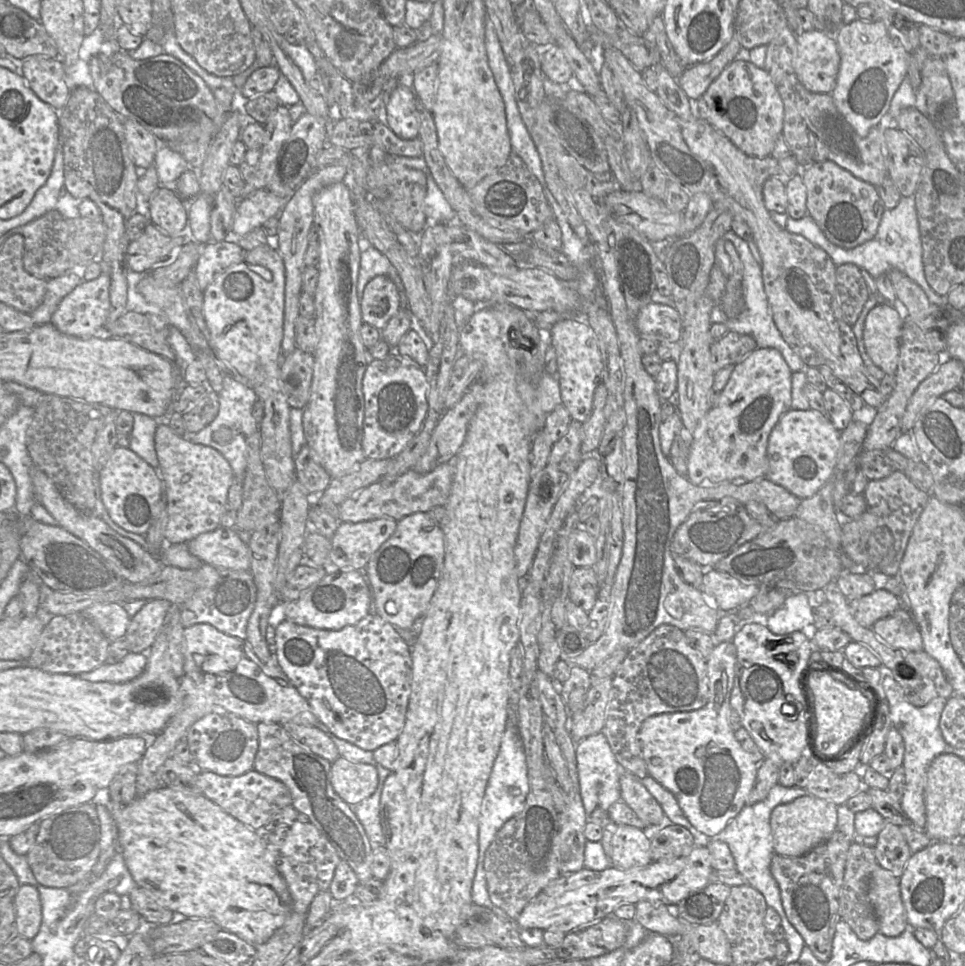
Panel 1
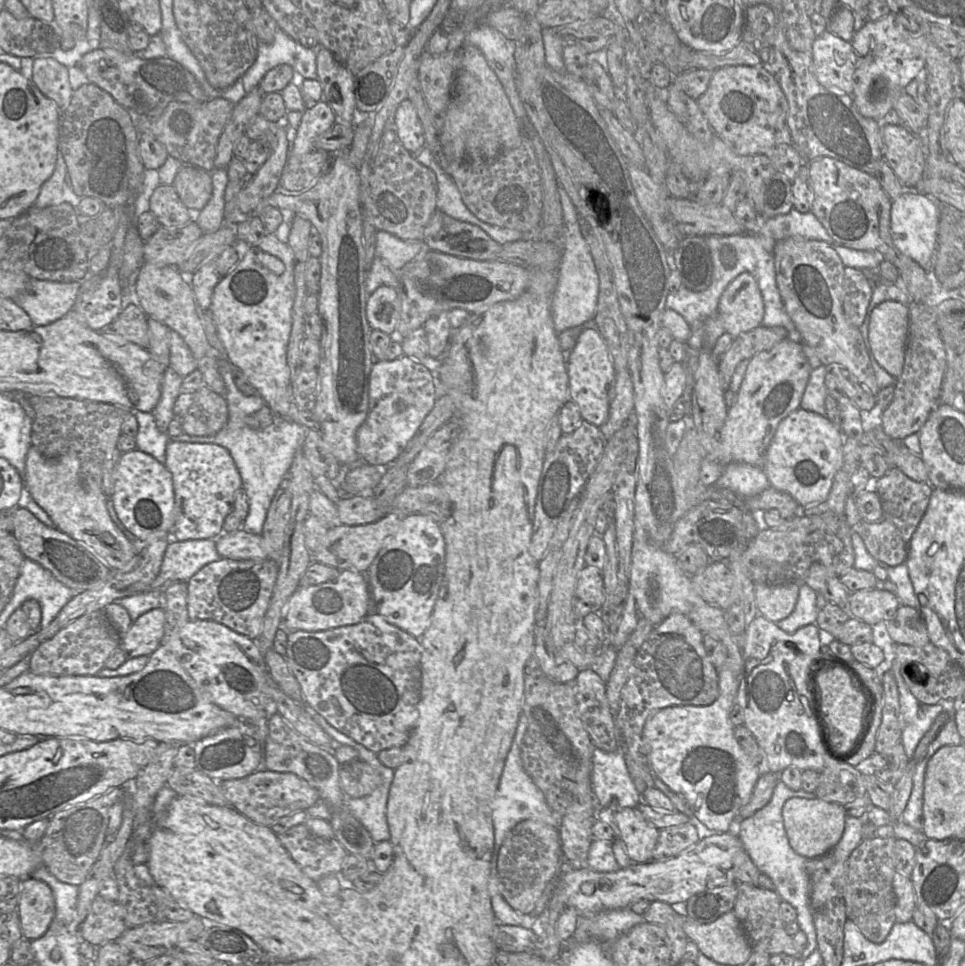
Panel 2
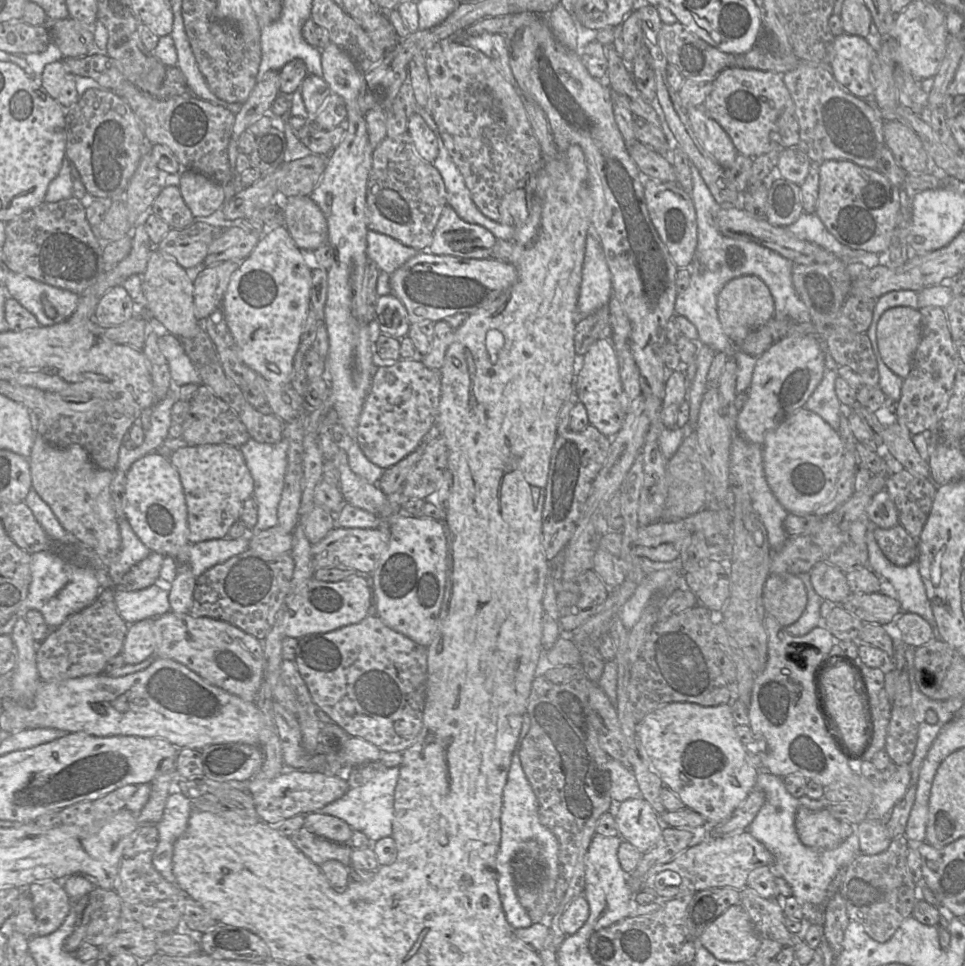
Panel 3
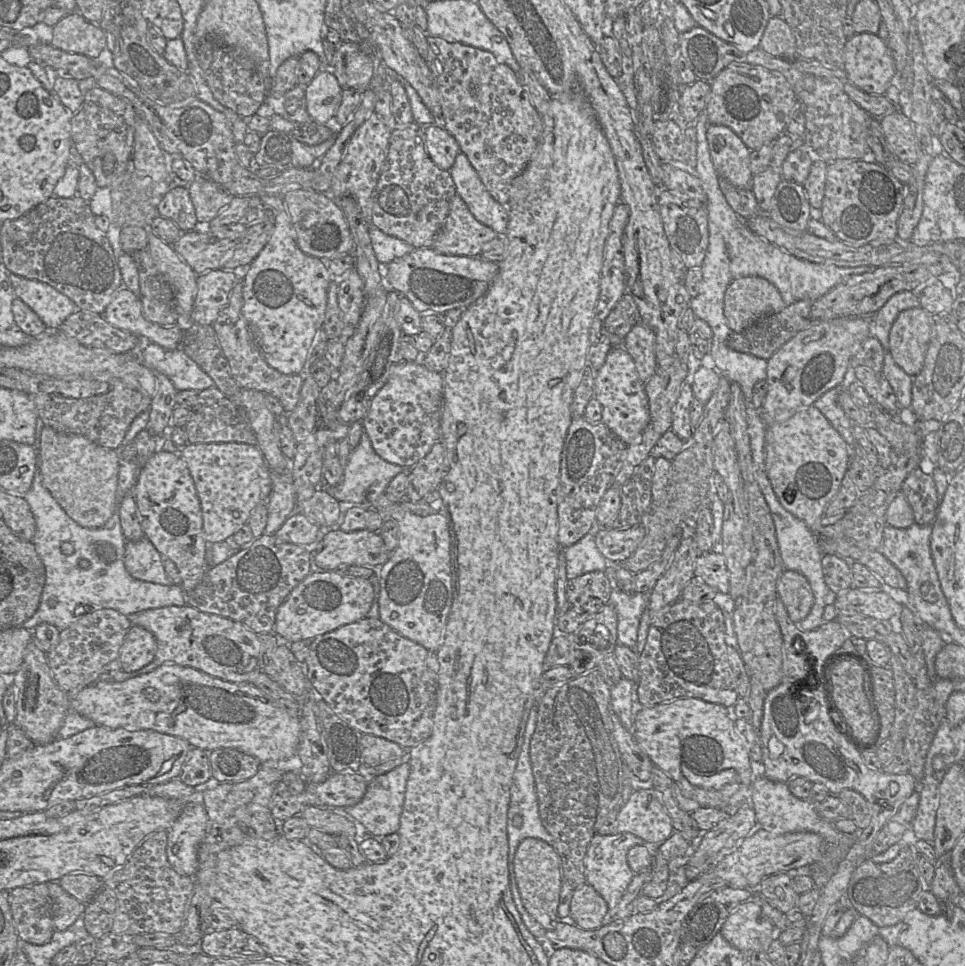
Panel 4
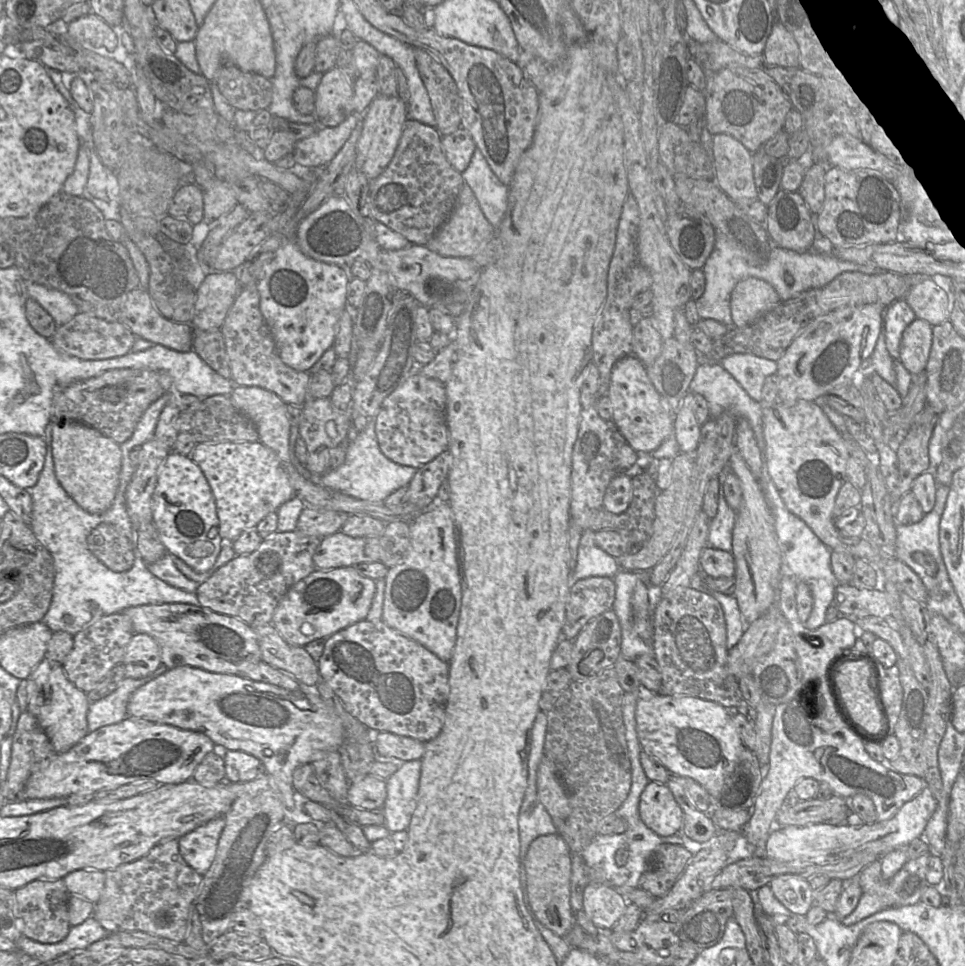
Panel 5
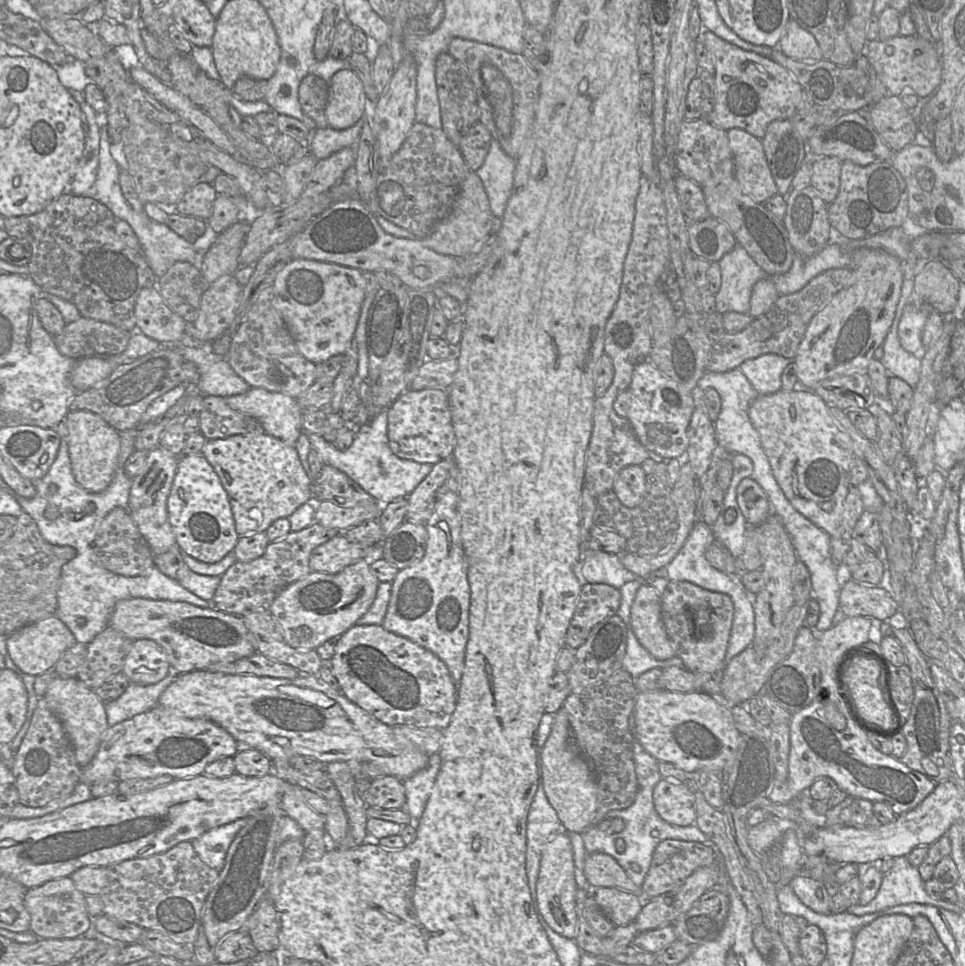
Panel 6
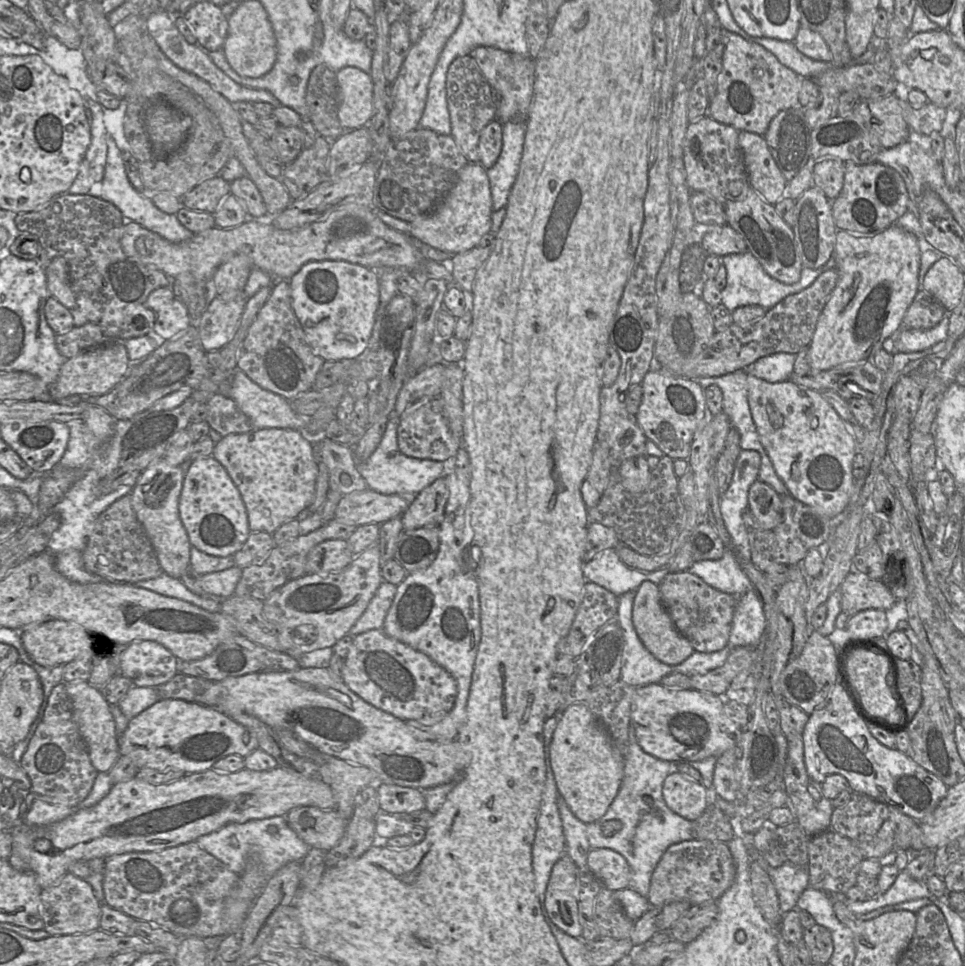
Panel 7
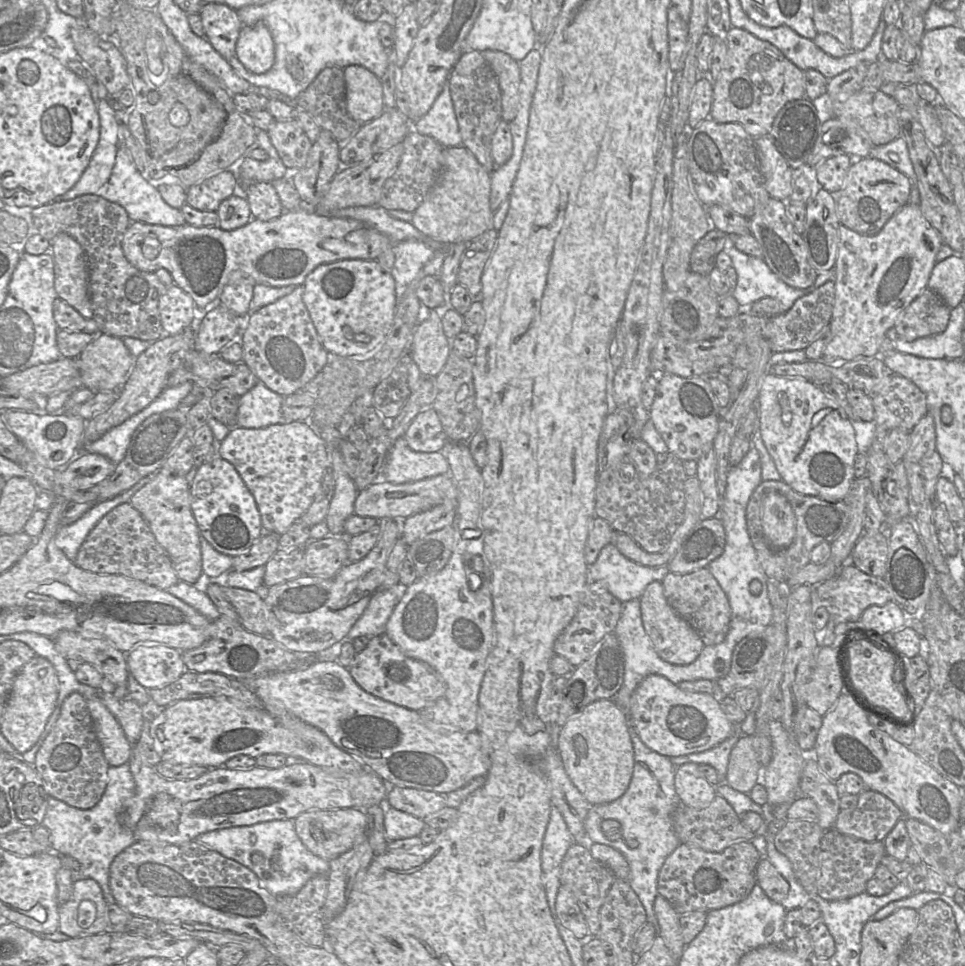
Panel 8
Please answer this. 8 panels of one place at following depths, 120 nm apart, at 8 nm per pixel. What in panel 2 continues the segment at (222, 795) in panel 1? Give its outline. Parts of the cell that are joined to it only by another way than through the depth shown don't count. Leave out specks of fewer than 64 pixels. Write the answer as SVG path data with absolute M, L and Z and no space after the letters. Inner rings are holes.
M260 768L241 779L218 781L232 808L251 821L271 827L280 818L305 811L320 801L318 791L307 781L288 772L273 772Z

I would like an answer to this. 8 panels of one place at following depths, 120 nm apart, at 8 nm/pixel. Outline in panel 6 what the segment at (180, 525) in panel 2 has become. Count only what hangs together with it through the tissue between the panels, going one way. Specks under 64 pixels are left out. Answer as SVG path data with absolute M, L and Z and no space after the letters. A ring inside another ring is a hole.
M265 432L260 435L233 435L225 439L206 440L201 455L213 467L227 492L239 537L265 532L275 520L288 518L302 504L314 501L313 482L304 470L295 447Z

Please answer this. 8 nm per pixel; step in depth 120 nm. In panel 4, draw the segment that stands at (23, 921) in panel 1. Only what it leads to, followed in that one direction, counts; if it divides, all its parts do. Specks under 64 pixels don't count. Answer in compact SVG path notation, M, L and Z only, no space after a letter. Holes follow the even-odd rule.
M47 882L56 931L71 926L85 910L85 904L67 893L57 882Z

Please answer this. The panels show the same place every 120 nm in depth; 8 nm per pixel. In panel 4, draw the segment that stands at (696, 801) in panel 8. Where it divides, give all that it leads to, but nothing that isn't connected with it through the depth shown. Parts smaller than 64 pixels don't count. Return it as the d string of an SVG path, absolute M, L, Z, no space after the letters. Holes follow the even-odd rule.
M652 787L636 789L618 811L616 833L634 834L641 838L645 845L659 845L674 832L671 818L661 802L661 796Z

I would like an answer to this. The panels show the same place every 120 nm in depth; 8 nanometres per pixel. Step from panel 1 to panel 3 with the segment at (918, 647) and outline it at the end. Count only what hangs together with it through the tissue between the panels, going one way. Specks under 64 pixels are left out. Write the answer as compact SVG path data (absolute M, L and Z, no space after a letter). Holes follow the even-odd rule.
M901 611L895 619L895 625L906 646L919 647L937 638L935 629L916 613Z

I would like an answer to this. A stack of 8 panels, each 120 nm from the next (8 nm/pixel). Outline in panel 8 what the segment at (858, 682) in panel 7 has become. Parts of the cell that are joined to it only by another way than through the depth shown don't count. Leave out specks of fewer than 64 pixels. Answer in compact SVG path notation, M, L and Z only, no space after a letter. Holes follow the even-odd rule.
M858 635L849 648L850 676L866 697L874 704L883 706L896 716L903 717L908 712L908 701L893 680L894 657L877 647L867 638Z

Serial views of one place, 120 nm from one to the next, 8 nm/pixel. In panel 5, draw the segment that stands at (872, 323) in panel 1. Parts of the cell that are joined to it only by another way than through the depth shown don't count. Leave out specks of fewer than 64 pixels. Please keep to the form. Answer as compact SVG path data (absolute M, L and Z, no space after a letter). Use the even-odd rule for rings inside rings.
M916 317L903 332L899 360L912 375L925 370L933 344L933 328L927 320Z

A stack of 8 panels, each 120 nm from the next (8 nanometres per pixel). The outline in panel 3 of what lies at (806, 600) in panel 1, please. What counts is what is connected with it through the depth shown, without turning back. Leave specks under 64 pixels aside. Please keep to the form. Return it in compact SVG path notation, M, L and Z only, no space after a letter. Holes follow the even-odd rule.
M809 573L799 574L807 590L807 605L800 618L793 624L785 627L794 636L802 636L817 626L825 627L825 618L821 617L820 607L823 598L817 594L810 581Z

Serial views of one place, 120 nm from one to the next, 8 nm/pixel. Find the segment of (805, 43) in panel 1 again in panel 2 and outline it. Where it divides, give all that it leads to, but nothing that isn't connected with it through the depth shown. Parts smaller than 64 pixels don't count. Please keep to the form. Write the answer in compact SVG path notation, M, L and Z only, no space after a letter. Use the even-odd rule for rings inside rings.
M827 30L815 38L811 56L813 73L822 86L852 94L857 56L851 42Z

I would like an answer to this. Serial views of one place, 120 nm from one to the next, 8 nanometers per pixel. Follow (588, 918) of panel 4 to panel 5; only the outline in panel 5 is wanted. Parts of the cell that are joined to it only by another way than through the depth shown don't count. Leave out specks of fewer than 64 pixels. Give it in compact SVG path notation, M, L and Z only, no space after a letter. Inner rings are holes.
M589 882L583 892L582 910L600 931L610 931L623 915L628 901L606 883Z

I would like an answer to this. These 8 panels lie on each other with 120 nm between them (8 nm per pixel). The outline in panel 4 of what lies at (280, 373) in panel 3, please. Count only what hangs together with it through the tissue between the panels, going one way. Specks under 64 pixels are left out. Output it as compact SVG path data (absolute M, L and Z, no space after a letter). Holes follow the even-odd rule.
M271 194L255 196L260 197L265 207L273 208L274 228L267 244L249 265L243 278L242 314L268 365L282 374L296 375L304 370L308 354L322 328L328 301L328 287L333 275L320 258L305 254L299 248L283 197Z

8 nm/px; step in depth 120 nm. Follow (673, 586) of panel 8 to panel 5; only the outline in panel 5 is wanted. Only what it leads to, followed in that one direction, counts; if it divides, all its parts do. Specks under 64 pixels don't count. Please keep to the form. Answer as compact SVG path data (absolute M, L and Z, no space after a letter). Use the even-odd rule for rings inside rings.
M677 587L662 597L652 614L653 655L661 675L660 695L692 696L736 709L743 699L738 680L728 671L727 628L723 608L706 590Z

